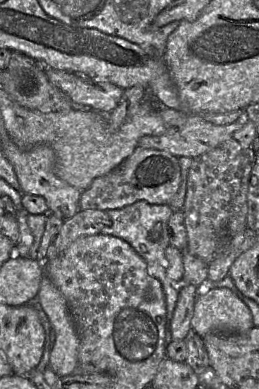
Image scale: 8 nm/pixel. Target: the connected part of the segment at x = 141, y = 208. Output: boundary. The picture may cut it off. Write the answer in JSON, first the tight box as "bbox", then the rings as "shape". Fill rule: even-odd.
{"bbox":[101,157,193,343],"shape":[[[179,157],[179,160],[182,161],[181,183],[177,193],[170,200],[170,206],[168,204],[150,204],[146,201],[136,201],[135,203],[121,209],[107,210],[106,213],[110,219],[110,225],[103,227],[101,231],[102,234],[116,236],[130,244],[138,255],[140,255],[140,257],[142,257],[146,262],[148,274],[161,283],[165,293],[166,303],[166,343],[171,340],[169,323],[176,307],[179,294],[179,288],[176,283],[173,283],[167,277],[168,263],[165,257],[165,250],[169,246],[167,225],[173,210],[181,211],[183,208],[186,196],[187,176],[192,159],[193,158],[189,157]]]}

